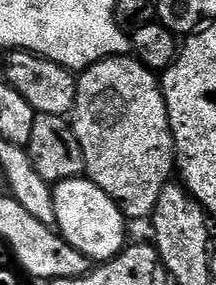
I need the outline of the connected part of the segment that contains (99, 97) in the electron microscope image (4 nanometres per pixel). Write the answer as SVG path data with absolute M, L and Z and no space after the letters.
M128 54L98 60L78 73L75 85L75 107L69 123L85 158L86 179L105 190L128 221L146 221L157 206L157 198L161 198L161 190L172 179L175 168L175 140L171 136L171 119L167 116L160 77L134 55Z

